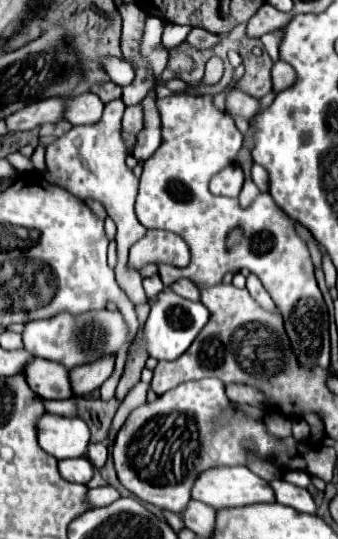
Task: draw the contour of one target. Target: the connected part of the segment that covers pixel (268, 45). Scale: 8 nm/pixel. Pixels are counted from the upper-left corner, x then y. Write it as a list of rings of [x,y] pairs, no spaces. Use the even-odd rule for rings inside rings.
[[[284,26],[282,28],[276,28],[274,32],[268,32],[268,34],[264,34],[260,38],[262,44],[264,44],[264,48],[266,48],[266,52],[272,56],[274,62],[278,61],[278,44],[280,44],[282,36],[284,36]]]

